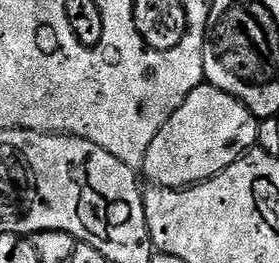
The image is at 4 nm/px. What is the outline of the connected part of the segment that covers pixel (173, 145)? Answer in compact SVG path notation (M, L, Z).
M201 83L181 102L173 118L161 126L157 138L153 138L141 165L142 175L147 175L152 185L161 188L201 184L252 151L257 145L258 129L259 121L240 100L209 83Z

